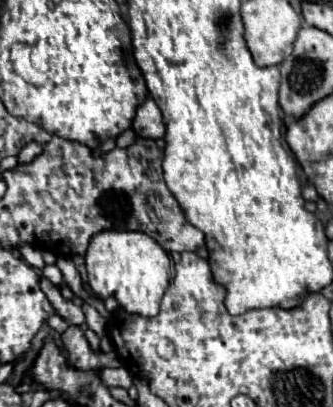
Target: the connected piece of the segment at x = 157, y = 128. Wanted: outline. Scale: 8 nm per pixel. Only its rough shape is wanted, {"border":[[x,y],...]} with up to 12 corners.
{"border":[[151,97],[139,105],[133,131],[139,137],[161,139],[165,123]]}

